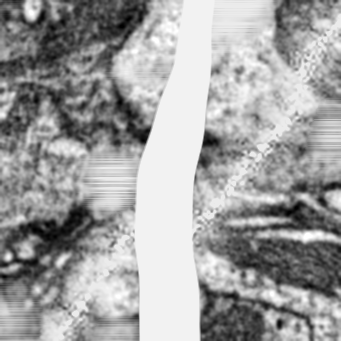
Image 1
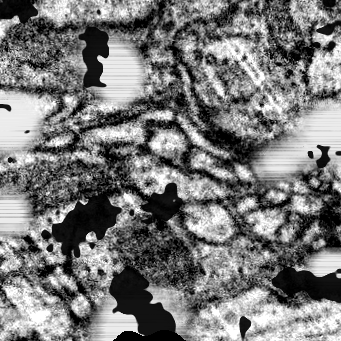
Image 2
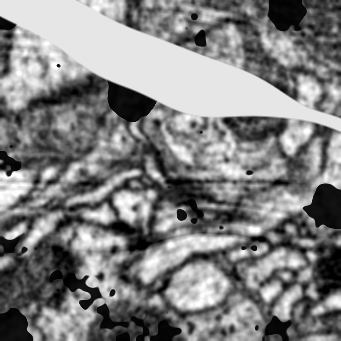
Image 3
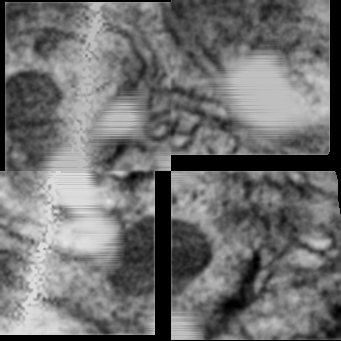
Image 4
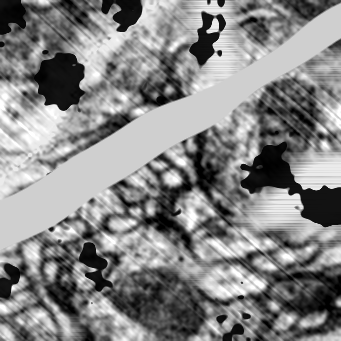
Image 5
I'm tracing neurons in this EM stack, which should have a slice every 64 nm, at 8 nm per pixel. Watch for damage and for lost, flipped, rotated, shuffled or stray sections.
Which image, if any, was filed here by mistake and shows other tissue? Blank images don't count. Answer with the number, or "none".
none

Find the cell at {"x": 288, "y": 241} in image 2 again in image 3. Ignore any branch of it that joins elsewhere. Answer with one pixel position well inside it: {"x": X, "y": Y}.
{"x": 268, "y": 292}

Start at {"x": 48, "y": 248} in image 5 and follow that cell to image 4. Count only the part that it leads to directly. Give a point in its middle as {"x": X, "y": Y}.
{"x": 269, "y": 201}

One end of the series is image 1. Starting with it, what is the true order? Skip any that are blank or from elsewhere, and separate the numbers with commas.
1, 2, 3, 4, 5

